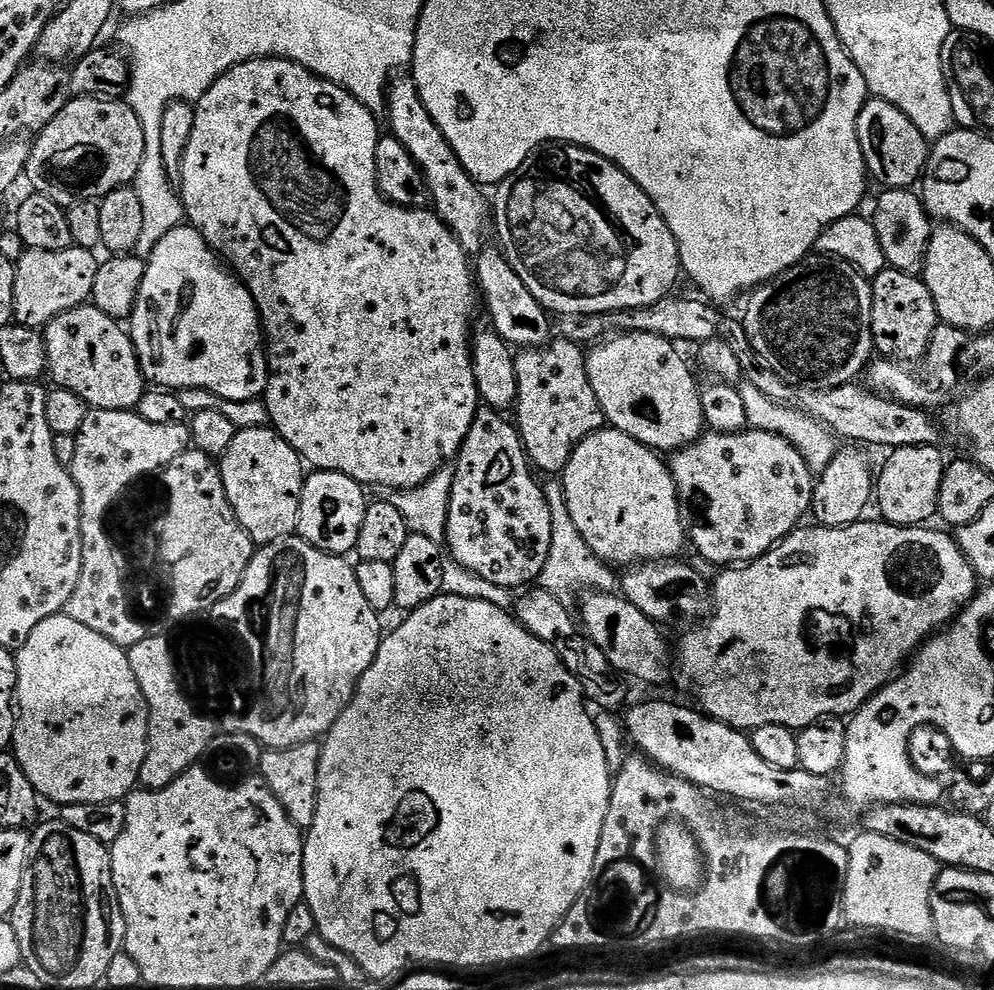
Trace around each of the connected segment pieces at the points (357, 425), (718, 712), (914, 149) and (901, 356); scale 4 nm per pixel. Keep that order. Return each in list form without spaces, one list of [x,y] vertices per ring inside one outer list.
[[[275,56],[247,60],[238,66],[234,66],[225,76],[216,79],[214,86],[210,86],[210,90],[206,90],[203,98],[195,101],[194,107],[196,110],[194,130],[190,134],[190,142],[186,146],[184,161],[180,164],[178,195],[184,202],[187,223],[200,231],[202,238],[212,247],[213,252],[223,257],[230,265],[231,271],[243,280],[248,288],[248,293],[252,295],[252,301],[256,304],[257,312],[260,313],[260,322],[268,353],[268,385],[262,399],[264,405],[268,407],[268,418],[271,427],[275,428],[277,434],[300,455],[301,461],[307,462],[309,465],[312,463],[311,467],[321,472],[346,474],[362,486],[373,484],[376,488],[392,488],[391,490],[416,488],[420,484],[424,484],[435,472],[439,472],[449,462],[455,461],[460,448],[464,444],[466,434],[472,429],[472,423],[482,404],[480,391],[474,378],[474,366],[472,365],[472,341],[474,339],[472,319],[476,316],[476,304],[478,308],[478,285],[473,265],[470,263],[469,253],[465,252],[456,235],[445,226],[442,218],[436,215],[435,211],[428,208],[403,208],[397,204],[392,204],[380,193],[380,187],[376,181],[376,167],[374,166],[374,150],[378,146],[382,135],[381,129],[376,129],[377,117],[373,116],[370,110],[366,110],[366,106],[362,106],[362,102],[358,102],[358,98],[354,98],[342,86],[338,86],[329,80],[323,80],[321,76],[316,76],[310,70],[306,70],[306,66],[296,64],[293,60],[277,60]]]
[[[865,518],[859,520],[857,524],[850,526],[842,526],[841,528],[822,528],[819,526],[801,526],[787,536],[786,539],[780,541],[776,547],[770,549],[765,556],[759,556],[757,560],[753,560],[743,566],[728,566],[723,569],[724,572],[717,578],[716,584],[711,585],[710,588],[710,613],[712,617],[708,620],[708,625],[705,628],[692,628],[680,640],[680,656],[678,652],[678,672],[680,668],[680,684],[697,700],[695,703],[698,705],[699,711],[703,712],[705,716],[711,716],[713,720],[728,724],[732,728],[741,730],[751,730],[758,726],[766,726],[767,724],[777,724],[778,726],[786,726],[793,730],[799,730],[810,726],[814,722],[818,722],[827,716],[838,716],[841,718],[851,717],[852,713],[857,712],[864,703],[869,700],[872,695],[880,688],[883,688],[889,680],[893,679],[901,671],[902,665],[919,649],[920,645],[925,640],[929,639],[933,634],[939,633],[945,626],[951,625],[956,617],[964,611],[964,607],[972,601],[978,591],[978,577],[976,571],[968,565],[968,559],[962,554],[962,550],[956,545],[955,539],[951,535],[948,536],[944,532],[939,532],[938,529],[932,528],[933,526],[913,526],[904,528],[900,524],[890,524],[881,522],[879,519],[871,520]]]
[[[869,99],[858,118],[858,142],[862,146],[864,165],[868,167],[871,179],[882,184],[885,189],[906,188],[911,189],[916,180],[924,175],[924,169],[928,167],[928,154],[930,141],[925,138],[898,110],[898,106],[890,106],[885,100]]]
[[[887,267],[883,272],[871,277],[872,346],[881,357],[897,362],[908,360],[923,361],[928,354],[928,343],[937,324],[941,323],[936,313],[934,298],[919,275],[899,272]]]

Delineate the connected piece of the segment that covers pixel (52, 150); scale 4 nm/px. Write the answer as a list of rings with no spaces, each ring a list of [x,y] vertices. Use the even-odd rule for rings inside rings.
[[[72,98],[69,99],[68,105],[65,106],[57,116],[44,128],[39,129],[38,135],[31,141],[32,153],[28,159],[26,169],[26,180],[32,183],[31,191],[33,193],[45,196],[60,205],[61,208],[67,209],[74,202],[79,200],[98,200],[104,199],[106,194],[110,194],[115,188],[123,188],[131,185],[138,174],[138,166],[142,166],[142,158],[146,150],[146,138],[142,134],[142,122],[138,122],[138,114],[127,102],[121,102],[116,98]]]

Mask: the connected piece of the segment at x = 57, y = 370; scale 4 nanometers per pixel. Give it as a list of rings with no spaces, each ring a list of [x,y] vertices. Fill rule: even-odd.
[[[85,302],[79,308],[71,308],[58,314],[58,318],[44,325],[42,335],[46,342],[46,354],[48,355],[47,375],[52,376],[51,383],[55,387],[65,388],[78,394],[78,398],[88,403],[89,409],[101,408],[123,412],[135,409],[146,390],[146,381],[129,329],[121,321],[102,314],[102,310]]]

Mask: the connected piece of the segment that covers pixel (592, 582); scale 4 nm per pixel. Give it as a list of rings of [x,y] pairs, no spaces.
[[[552,478],[544,488],[544,496],[550,506],[550,526],[552,527],[552,541],[550,542],[550,554],[546,558],[546,566],[542,566],[539,587],[549,591],[550,594],[561,598],[569,598],[575,592],[579,594],[593,592],[616,592],[618,588],[618,576],[609,565],[586,546],[586,538],[578,531],[574,518],[570,514],[570,506],[566,502],[564,485],[559,479]]]

